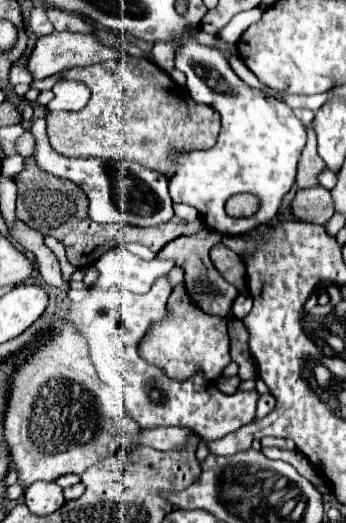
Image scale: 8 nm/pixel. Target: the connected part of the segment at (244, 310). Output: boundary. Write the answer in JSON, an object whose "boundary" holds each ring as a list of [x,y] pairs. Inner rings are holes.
{"boundary":[[[240,294],[240,296],[236,298],[234,306],[232,306],[232,312],[234,312],[236,318],[244,318],[244,316],[250,312],[250,308],[252,308],[250,296],[248,296],[248,294]]]}

